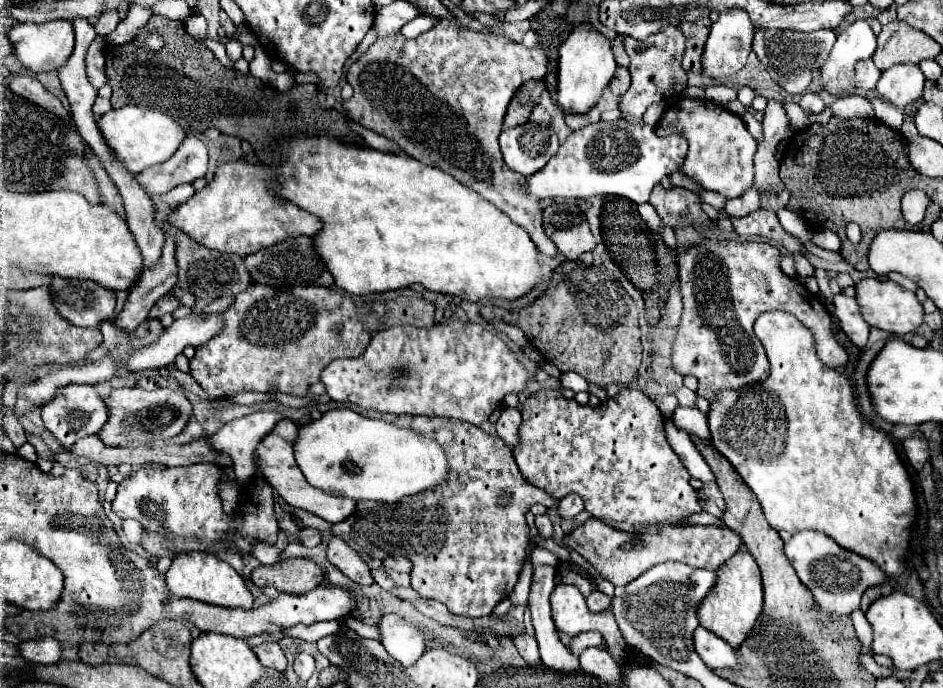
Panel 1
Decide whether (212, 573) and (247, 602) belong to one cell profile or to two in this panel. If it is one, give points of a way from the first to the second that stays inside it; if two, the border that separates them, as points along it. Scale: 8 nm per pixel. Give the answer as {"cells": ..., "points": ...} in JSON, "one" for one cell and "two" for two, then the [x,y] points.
{"cells":"one","points":[[216,582]]}

